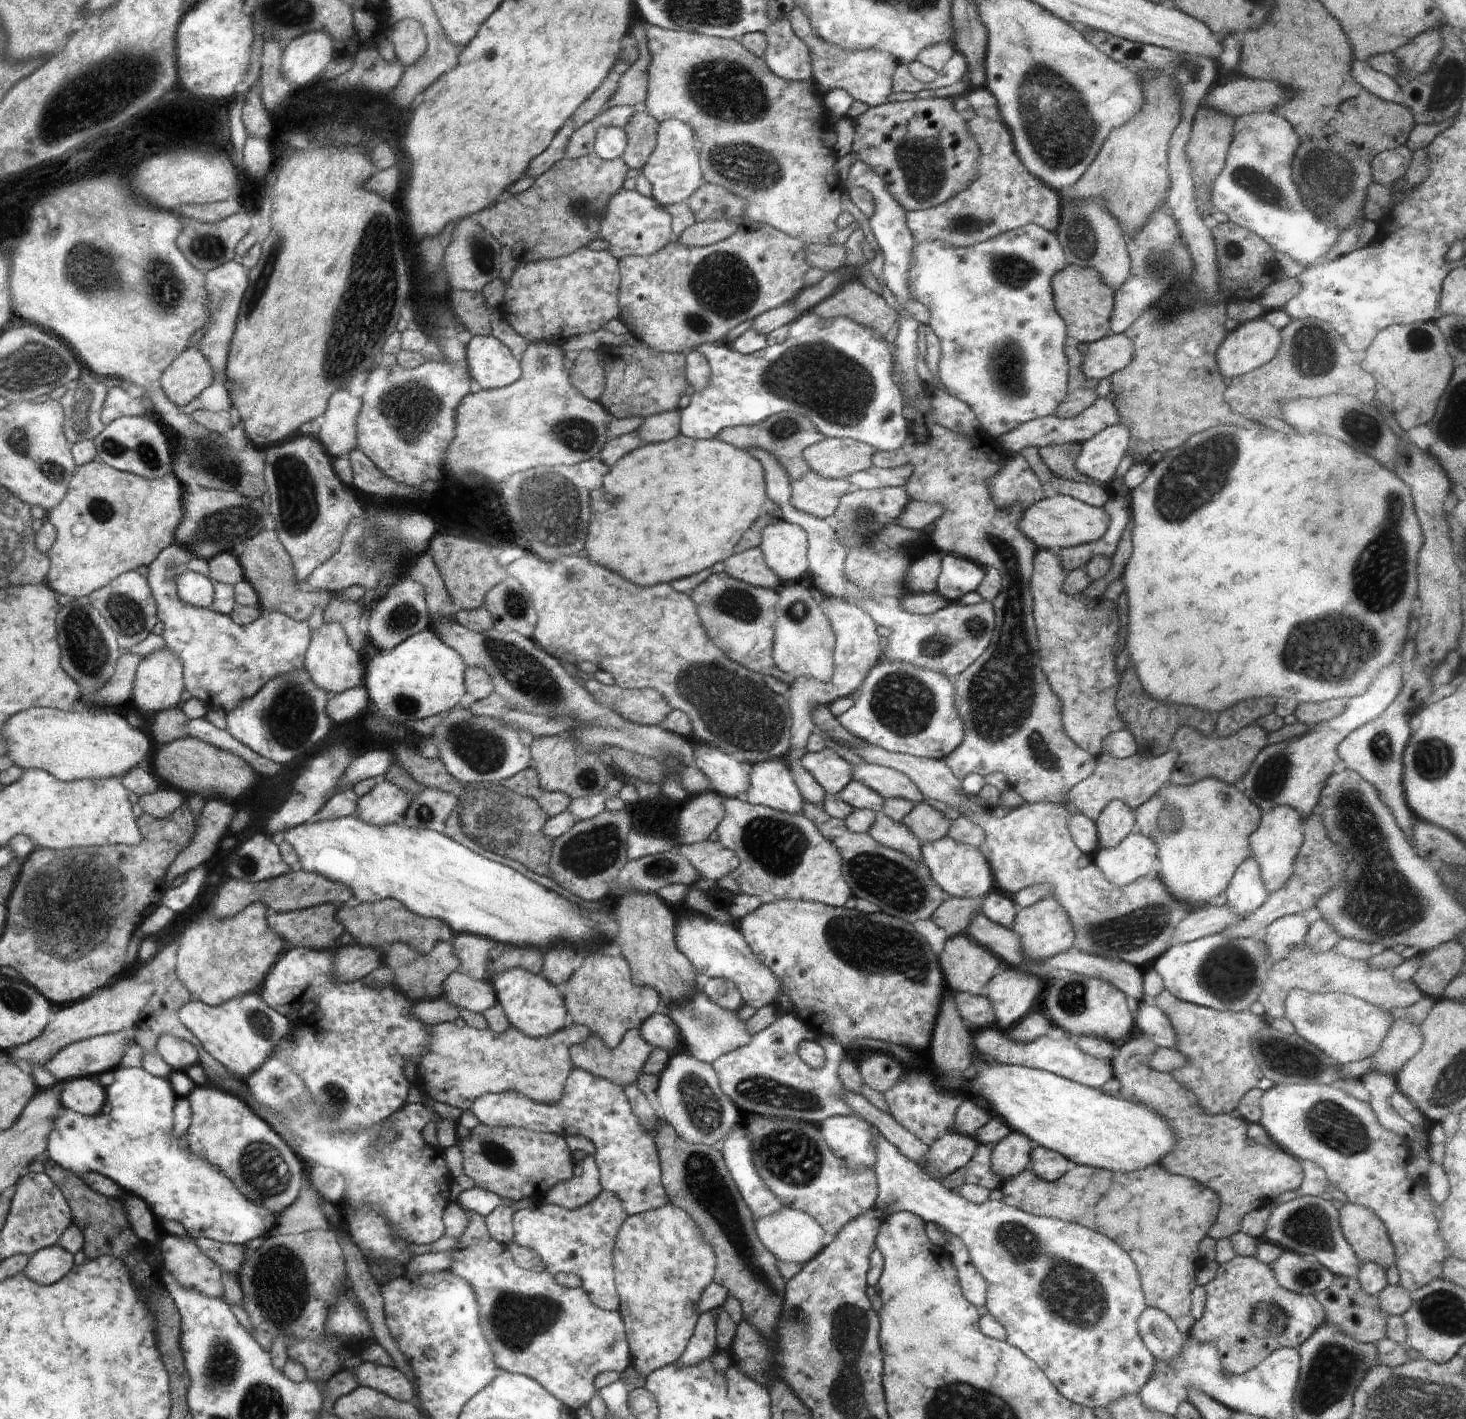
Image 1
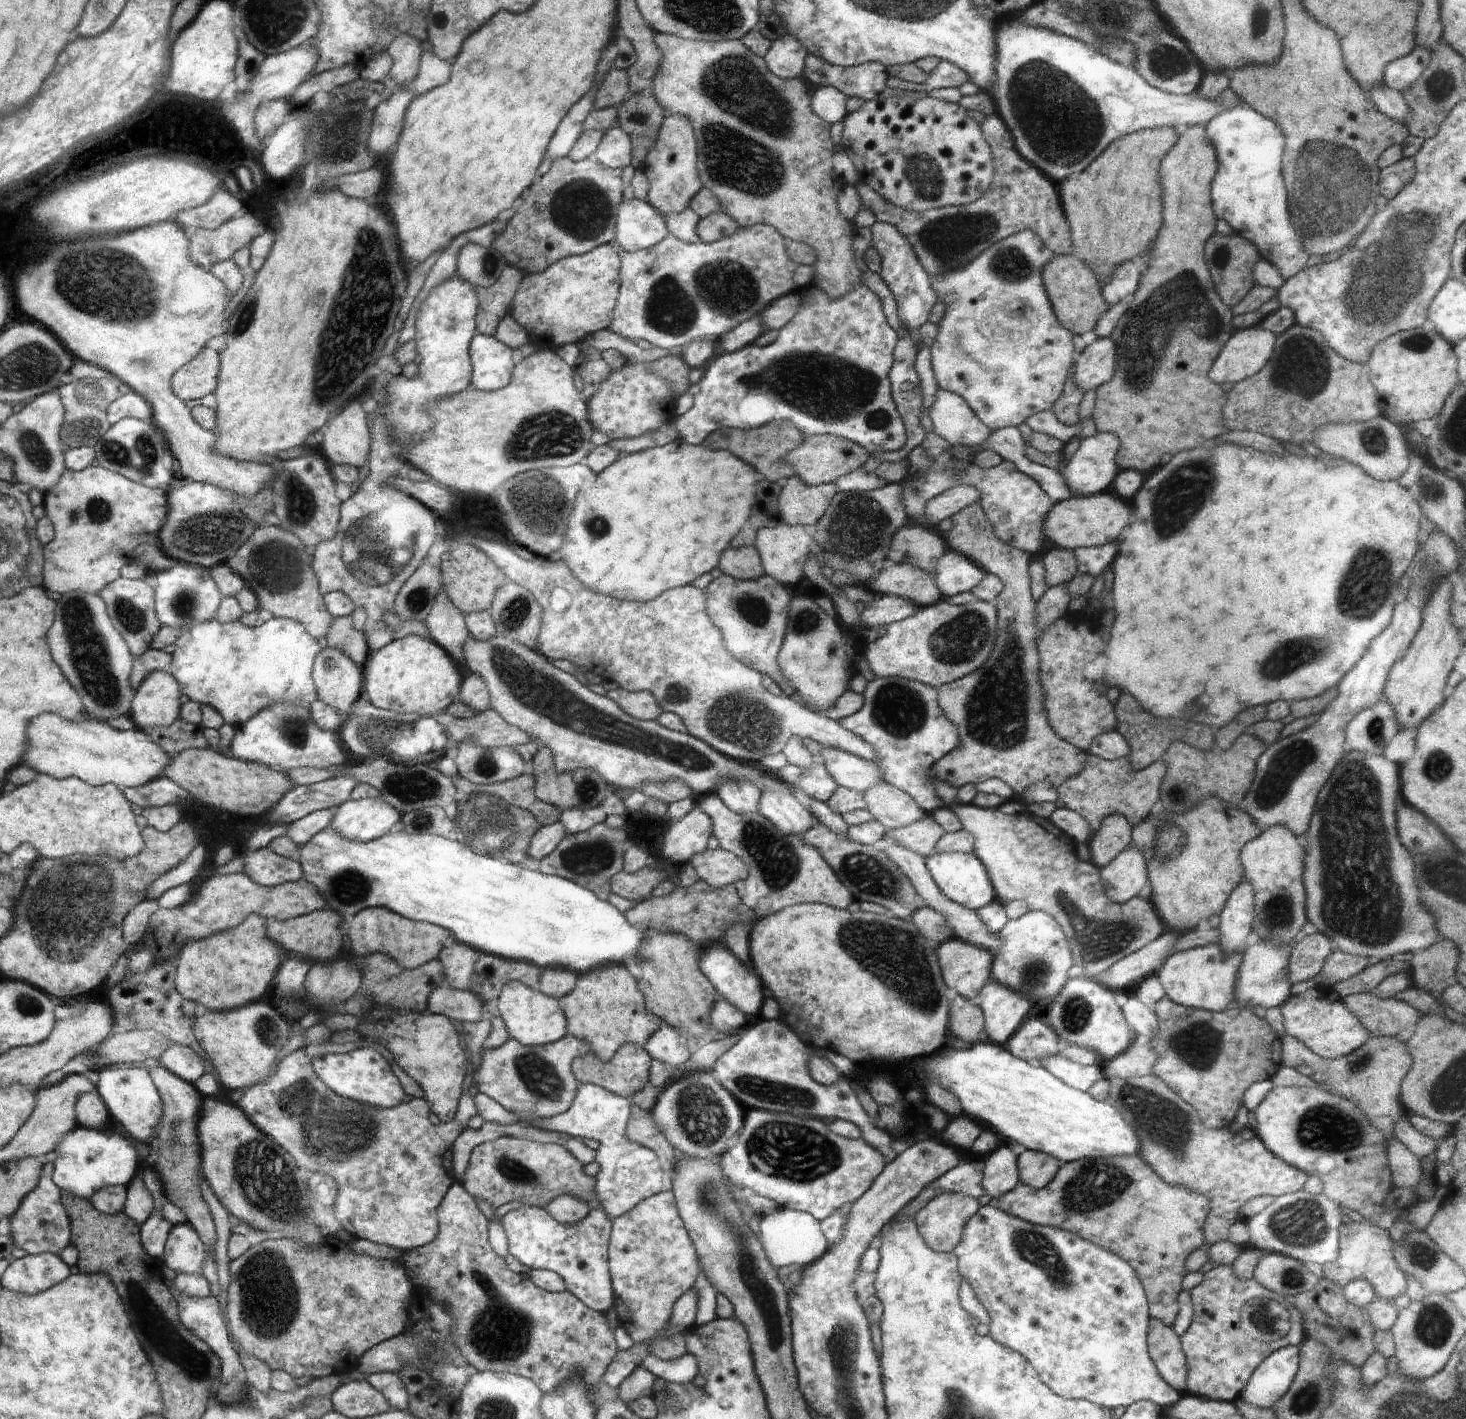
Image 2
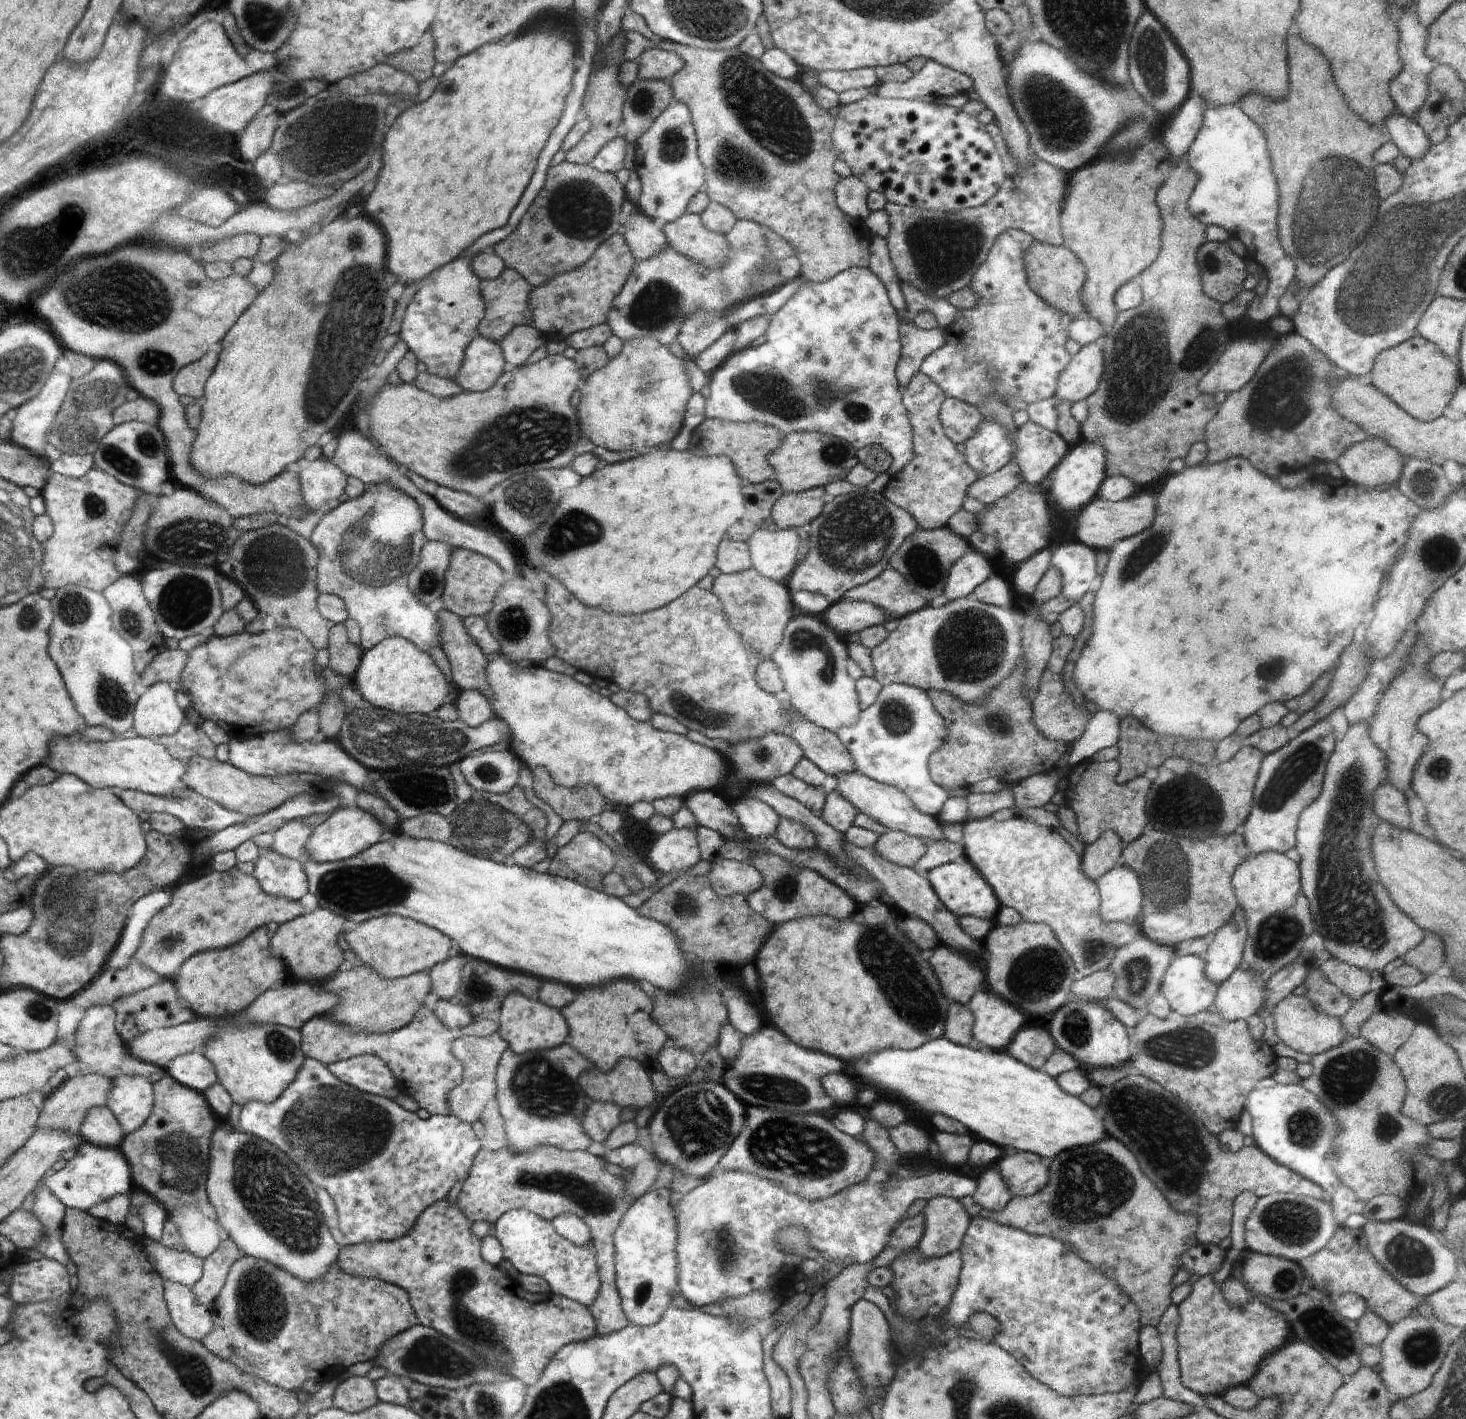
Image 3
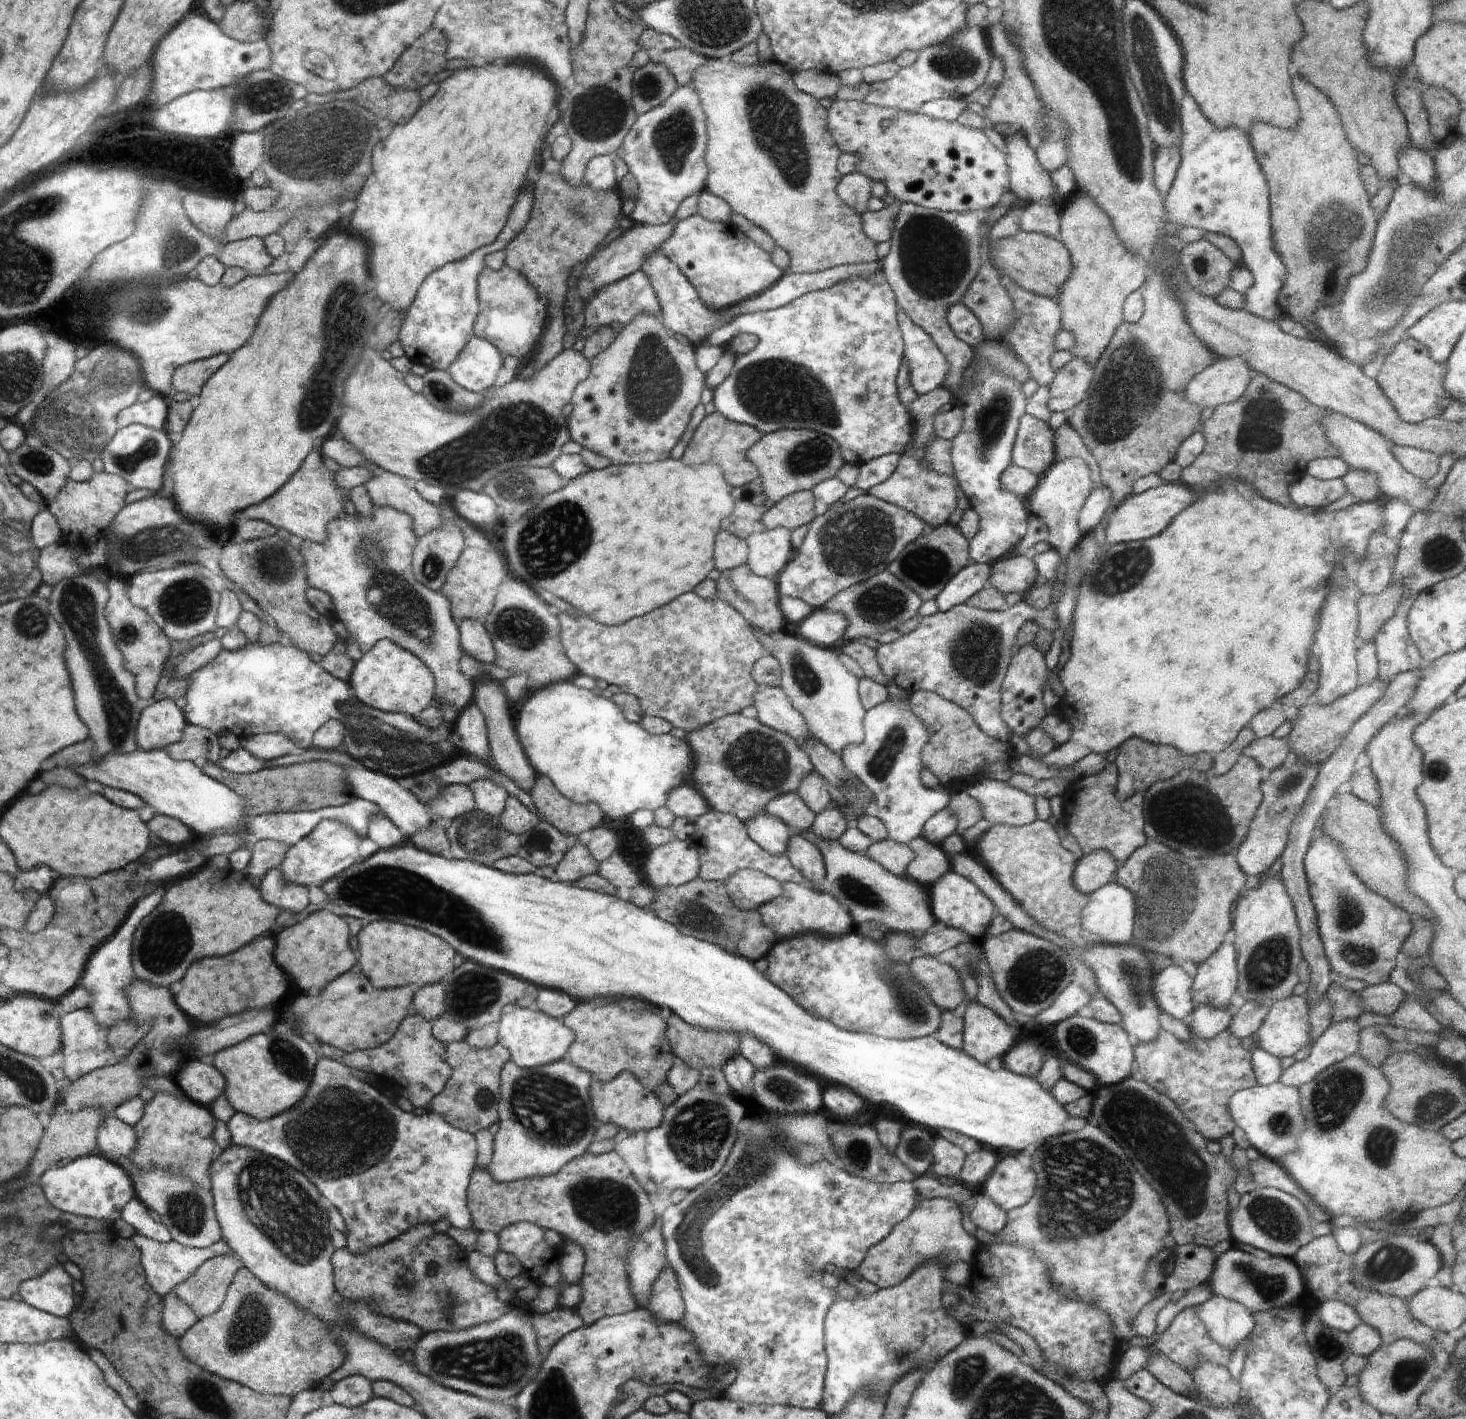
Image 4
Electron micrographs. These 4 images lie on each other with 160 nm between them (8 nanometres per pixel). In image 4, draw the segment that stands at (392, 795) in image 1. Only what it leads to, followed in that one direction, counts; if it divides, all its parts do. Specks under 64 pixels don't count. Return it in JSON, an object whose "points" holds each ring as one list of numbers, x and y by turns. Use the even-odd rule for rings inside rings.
{"points":[[330,819,321,820,310,834,297,841,285,852,280,870,285,874,288,883,320,886,325,880,362,861,358,848,363,839,346,823]]}

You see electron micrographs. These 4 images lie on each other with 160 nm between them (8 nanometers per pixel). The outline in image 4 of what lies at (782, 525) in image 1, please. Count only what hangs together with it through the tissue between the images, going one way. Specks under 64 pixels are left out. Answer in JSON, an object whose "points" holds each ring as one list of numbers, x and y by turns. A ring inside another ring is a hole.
{"points":[[783,527,768,529,761,534,758,532,753,533,745,542,748,546,747,565,752,573,758,577,775,580,785,570,795,553,791,546,791,532]]}

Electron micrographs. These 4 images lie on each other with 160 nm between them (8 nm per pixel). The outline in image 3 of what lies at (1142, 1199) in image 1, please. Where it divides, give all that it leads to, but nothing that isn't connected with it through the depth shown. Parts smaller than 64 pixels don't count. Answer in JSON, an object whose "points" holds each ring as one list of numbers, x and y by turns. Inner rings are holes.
{"points":[[1104,1140,1098,1146,1082,1146,1082,1150,1066,1150,1050,1162,1050,1182,1046,1188,1032,1195,1013,1196,1004,1208,991,1218,999,1223,1029,1232,1033,1235,1054,1234,1062,1242,1082,1252,1082,1258,1094,1262,1102,1272,1110,1274,1119,1287,1141,1310,1141,1326,1158,1326,1161,1316,1172,1304,1170,1294,1175,1286,1172,1277,1181,1266,1181,1255,1200,1244,1197,1241,1199,1218,1196,1213,1174,1212,1162,1192,1146,1178,1134,1154,1118,1140]]}

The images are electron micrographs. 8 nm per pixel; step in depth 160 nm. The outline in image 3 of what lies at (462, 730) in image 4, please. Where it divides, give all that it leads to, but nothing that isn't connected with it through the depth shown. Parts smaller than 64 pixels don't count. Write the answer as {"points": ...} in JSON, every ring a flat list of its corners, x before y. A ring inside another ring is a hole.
{"points":[[460,690,455,703,459,712,458,719,463,720,469,727,480,726,494,716,491,702,482,691]]}

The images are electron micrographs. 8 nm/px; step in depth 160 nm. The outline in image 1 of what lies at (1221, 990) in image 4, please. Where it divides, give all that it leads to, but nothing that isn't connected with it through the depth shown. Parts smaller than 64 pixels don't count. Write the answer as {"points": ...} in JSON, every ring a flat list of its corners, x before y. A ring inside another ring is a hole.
{"points":[[1253,856,1238,865,1225,893,1227,903,1239,915,1248,916,1264,904,1270,892,1262,878,1259,862]]}

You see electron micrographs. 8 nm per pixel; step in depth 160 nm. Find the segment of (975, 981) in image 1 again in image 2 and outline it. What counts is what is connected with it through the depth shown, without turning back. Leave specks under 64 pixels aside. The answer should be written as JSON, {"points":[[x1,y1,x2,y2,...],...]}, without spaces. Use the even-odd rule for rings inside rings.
{"points":[[952,938,941,943,936,954,946,986,954,988,969,1001,976,1001,980,990,991,978,994,959,991,952]]}

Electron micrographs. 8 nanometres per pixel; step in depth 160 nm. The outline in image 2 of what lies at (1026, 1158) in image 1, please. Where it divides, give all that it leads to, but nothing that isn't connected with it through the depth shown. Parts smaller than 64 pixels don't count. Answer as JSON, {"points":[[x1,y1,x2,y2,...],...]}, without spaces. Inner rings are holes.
{"points":[[1008,1143,1000,1144,984,1161,981,1185,992,1199,1009,1193,1020,1182,1017,1155]]}

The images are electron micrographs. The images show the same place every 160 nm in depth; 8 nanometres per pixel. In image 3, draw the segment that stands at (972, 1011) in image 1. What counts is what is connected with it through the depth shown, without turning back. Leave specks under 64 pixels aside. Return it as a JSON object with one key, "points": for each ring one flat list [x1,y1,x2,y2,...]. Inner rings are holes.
{"points":[[951,1001,947,1013,943,1037,953,1043,967,1047,973,1038,973,1012,966,1005]]}

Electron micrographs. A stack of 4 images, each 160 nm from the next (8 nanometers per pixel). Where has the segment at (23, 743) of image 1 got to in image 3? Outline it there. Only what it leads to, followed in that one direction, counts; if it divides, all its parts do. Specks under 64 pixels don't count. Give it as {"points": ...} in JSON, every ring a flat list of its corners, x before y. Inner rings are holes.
{"points":[[80,734,62,738,56,736,50,742,48,766,54,772,70,772,94,788,110,787,116,792,132,789,158,796,178,796,184,789,184,776,188,766,175,759,158,740,138,735,114,737,113,740,86,741]]}

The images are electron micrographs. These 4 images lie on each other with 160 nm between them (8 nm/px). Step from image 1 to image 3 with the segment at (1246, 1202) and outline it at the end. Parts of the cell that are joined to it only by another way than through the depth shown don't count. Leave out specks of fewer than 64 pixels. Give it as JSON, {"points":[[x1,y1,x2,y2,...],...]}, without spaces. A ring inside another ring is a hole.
{"points":[[1126,1076,1114,1086,1102,1090,1102,1118,1110,1134,1136,1156,1142,1172,1156,1182,1174,1210,1196,1213,1199,1218,1197,1241,1219,1245,1230,1234,1232,1203,1240,1192,1248,1190,1258,1197,1270,1192,1288,1192,1322,1198,1322,1188,1300,1174,1274,1162,1257,1145,1244,1146,1238,1152,1222,1150,1197,1114,1176,1096,1144,1076]]}

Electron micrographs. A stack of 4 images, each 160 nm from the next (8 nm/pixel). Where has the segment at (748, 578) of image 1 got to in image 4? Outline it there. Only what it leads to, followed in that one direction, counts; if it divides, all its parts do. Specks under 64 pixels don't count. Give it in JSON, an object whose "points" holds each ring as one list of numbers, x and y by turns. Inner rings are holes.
{"points":[[721,529,715,537,714,565,719,571,747,565,748,546,744,539,737,538]]}

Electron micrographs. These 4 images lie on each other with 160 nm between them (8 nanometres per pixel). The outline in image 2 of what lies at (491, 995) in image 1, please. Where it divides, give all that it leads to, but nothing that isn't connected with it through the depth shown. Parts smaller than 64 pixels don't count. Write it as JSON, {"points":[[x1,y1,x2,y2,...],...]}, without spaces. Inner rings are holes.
{"points":[[444,981,437,989,433,990,432,996,429,997,428,1011,447,1016,451,1021,475,1023,483,1019,482,1006,485,1003,486,1002,482,1002,481,998,477,994,474,994,469,988,460,990,456,987,451,987]]}

